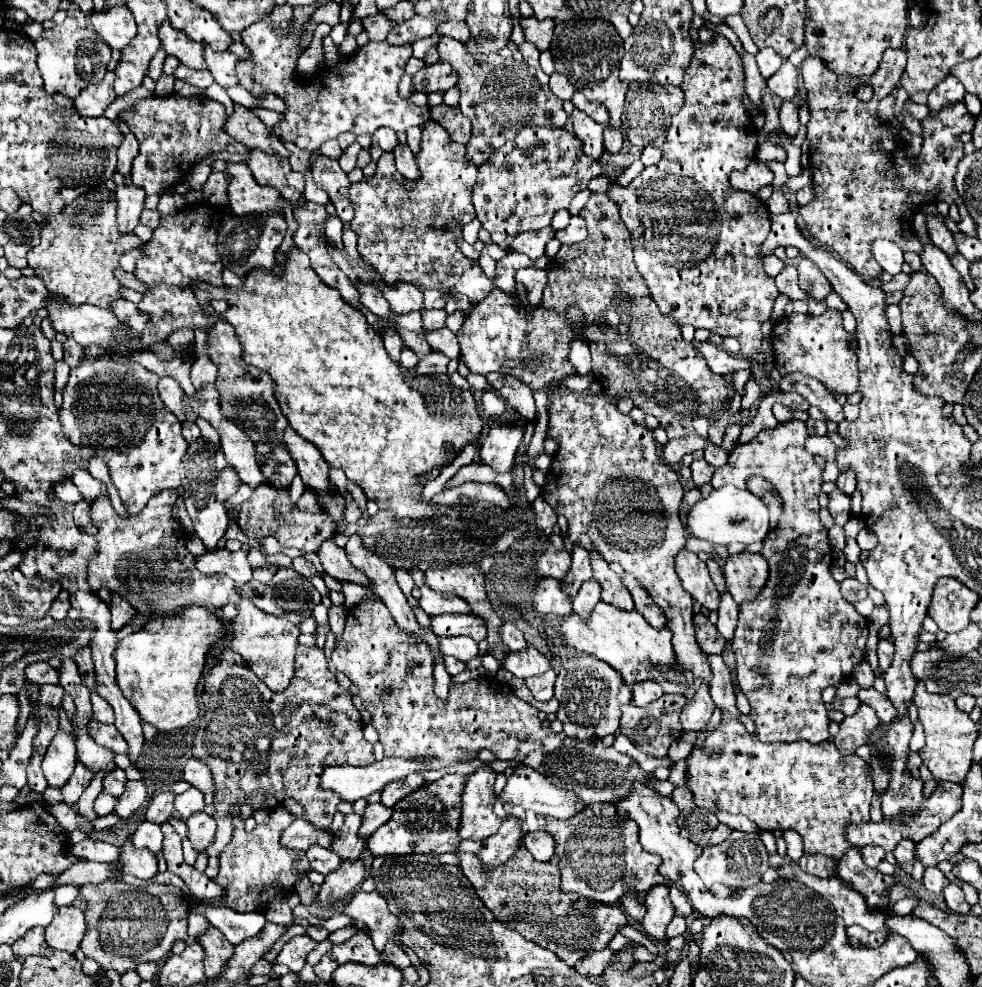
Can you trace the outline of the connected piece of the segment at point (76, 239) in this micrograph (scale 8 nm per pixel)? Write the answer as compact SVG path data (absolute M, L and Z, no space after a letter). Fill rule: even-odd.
M92 189L74 199L56 215L42 215L42 241L38 247L28 251L28 265L34 267L36 275L44 279L46 287L54 293L64 293L72 303L90 303L102 309L110 309L112 301L120 299L122 283L116 279L114 271L122 253L138 248L142 241L136 233L120 235L116 231L116 197L110 189Z

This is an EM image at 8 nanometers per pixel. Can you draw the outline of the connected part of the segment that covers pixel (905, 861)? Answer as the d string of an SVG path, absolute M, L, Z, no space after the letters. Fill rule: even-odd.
M912 839L900 841L894 849L894 857L900 863L900 867L910 875L912 865L914 865L914 843L912 843Z

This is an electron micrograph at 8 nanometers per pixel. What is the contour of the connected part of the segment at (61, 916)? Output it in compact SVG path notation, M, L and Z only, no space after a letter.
M72 905L60 907L54 921L46 927L46 943L56 951L76 953L84 933L86 933L84 913Z

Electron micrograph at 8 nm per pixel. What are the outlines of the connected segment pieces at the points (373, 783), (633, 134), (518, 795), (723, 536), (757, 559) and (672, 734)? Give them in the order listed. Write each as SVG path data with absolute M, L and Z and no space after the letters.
M382 759L366 767L334 765L324 769L320 787L326 791L334 791L342 801L354 803L362 797L370 797L372 793L380 791L388 781L406 777L422 769L428 769L424 761L406 759Z
M650 81L630 83L628 95L626 95L626 105L624 105L624 115L622 115L622 129L628 137L628 141L636 147L652 145L652 147L660 149L660 143L664 143L664 139L666 139L670 121L680 111L682 103L684 103L684 93L680 87L658 85L658 83L650 83Z
M530 767L516 769L498 799L554 819L572 819L588 807L588 803L574 797L574 793L558 789Z
M724 485L714 489L710 497L700 499L688 513L688 531L696 539L710 541L712 545L730 545L730 543L758 543L770 531L768 507L760 497L748 489L738 489L734 485Z
M736 553L730 555L724 567L726 589L732 593L736 603L752 601L768 579L768 563L758 553Z
M662 695L660 699L656 699L654 703L650 703L648 707L636 707L632 703L624 705L622 709L622 719L620 719L620 733L630 737L630 741L642 749L648 755L654 757L666 757L668 747L672 741L676 741L680 737L680 711L686 705L686 697L684 695Z

